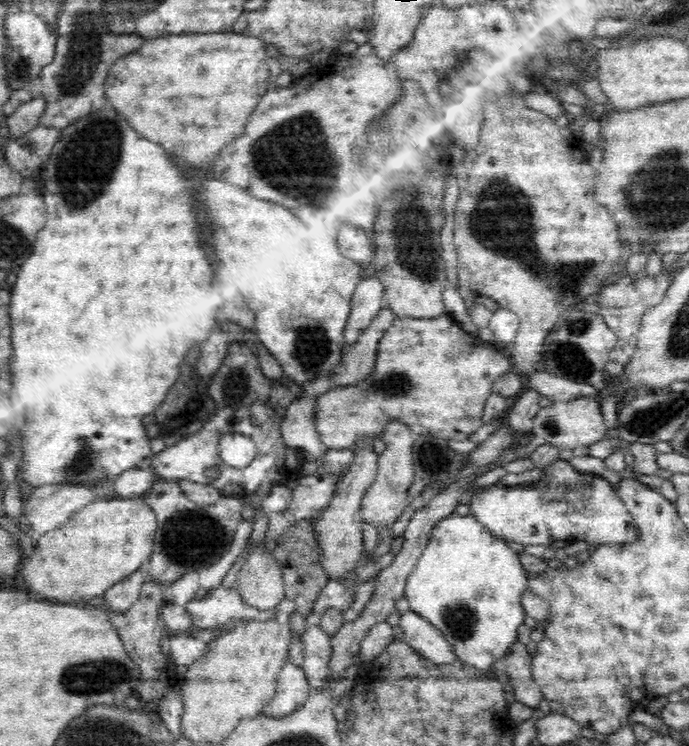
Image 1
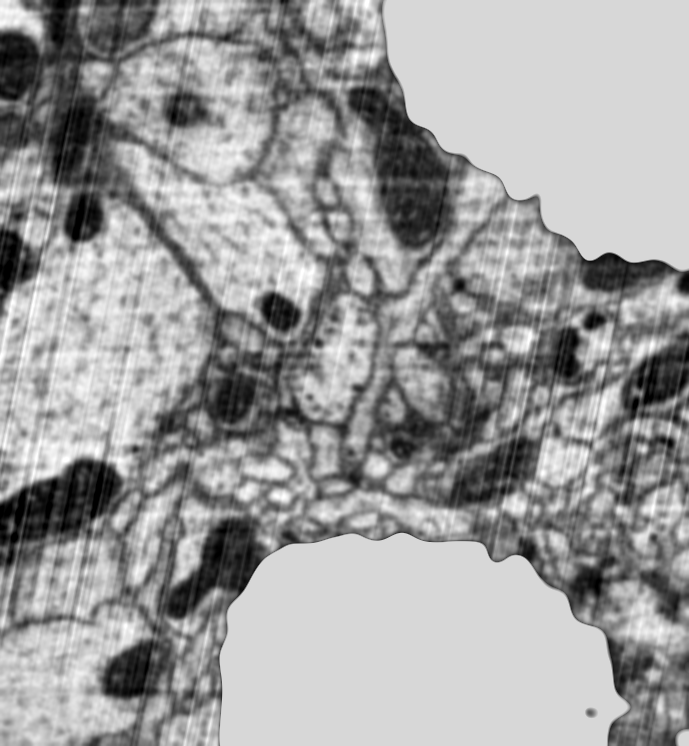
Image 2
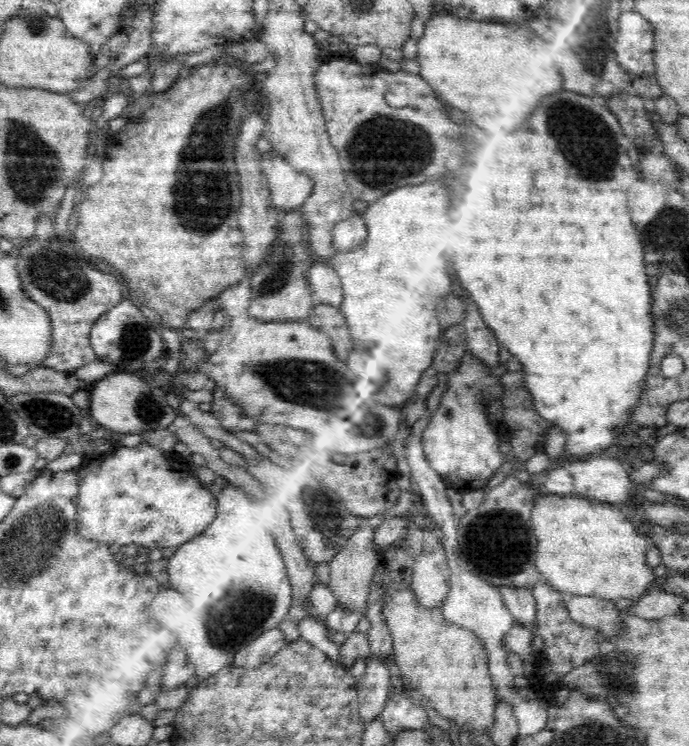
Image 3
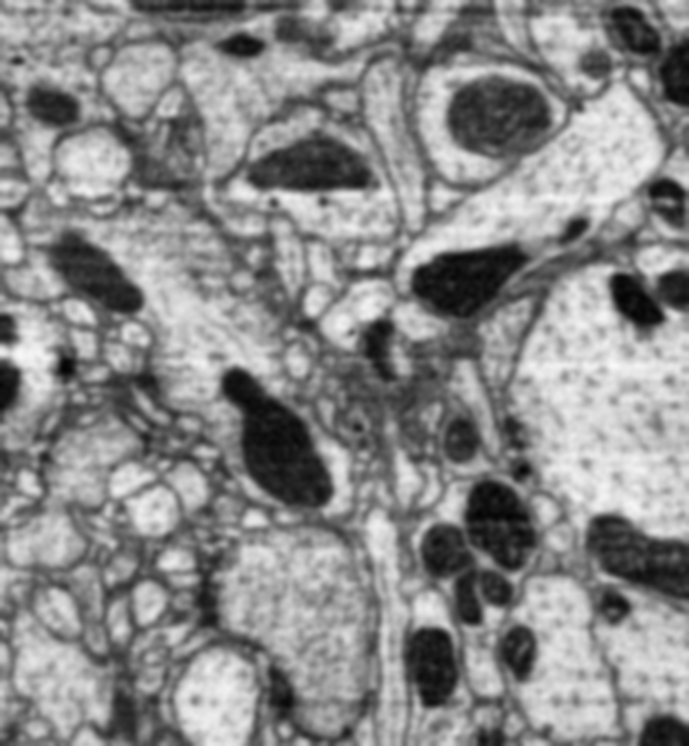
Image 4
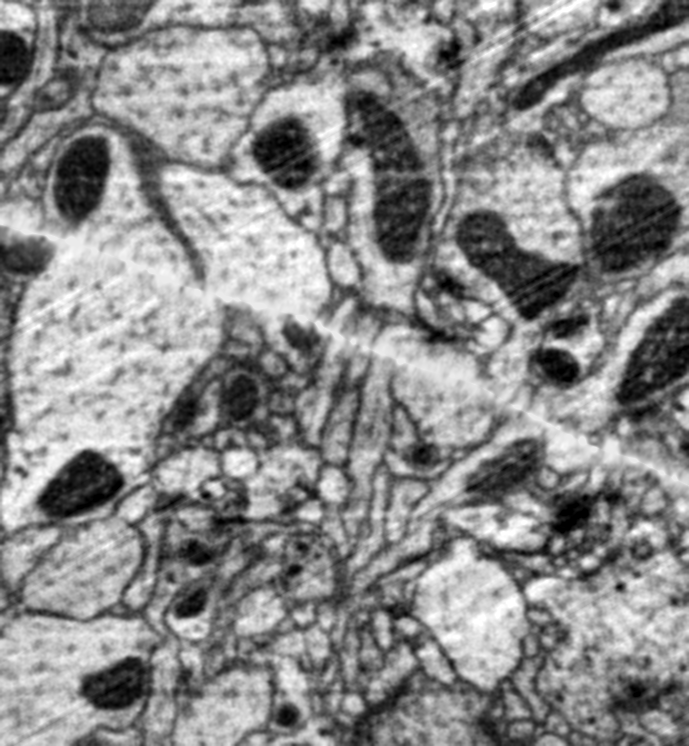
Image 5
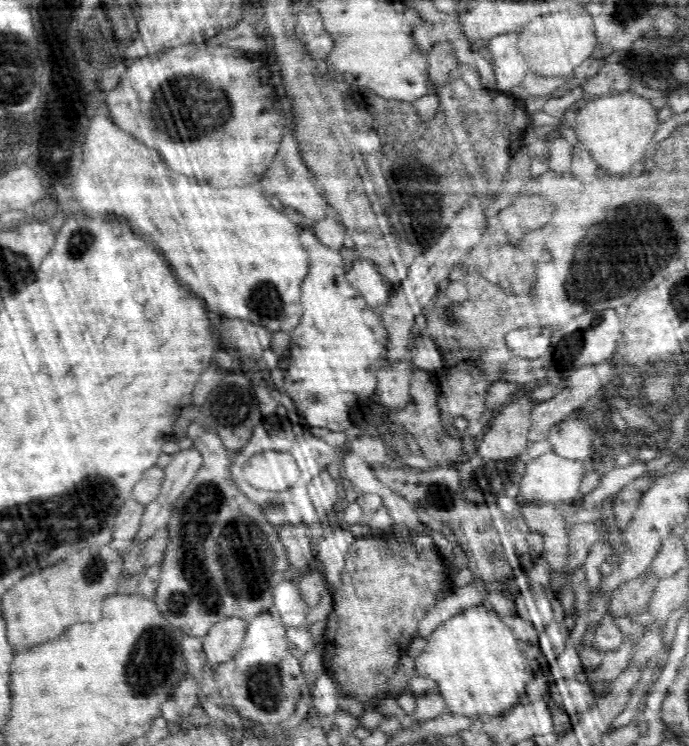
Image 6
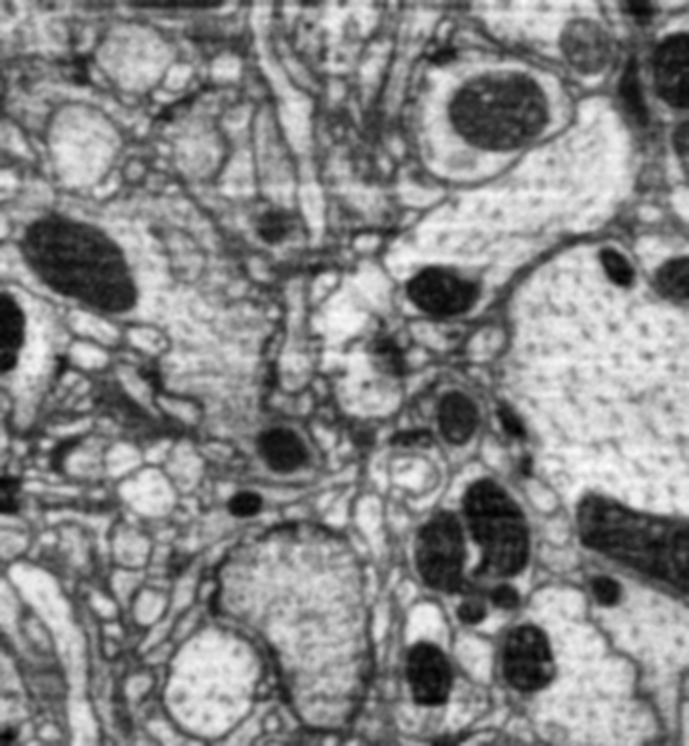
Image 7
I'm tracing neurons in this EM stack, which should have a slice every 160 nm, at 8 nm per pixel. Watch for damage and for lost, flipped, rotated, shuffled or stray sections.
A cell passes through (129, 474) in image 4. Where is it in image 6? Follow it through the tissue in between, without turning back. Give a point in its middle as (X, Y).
(572, 439)

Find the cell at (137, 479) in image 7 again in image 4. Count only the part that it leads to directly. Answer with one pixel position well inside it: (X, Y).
(154, 514)

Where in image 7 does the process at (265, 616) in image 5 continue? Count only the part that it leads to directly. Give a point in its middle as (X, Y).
(474, 654)

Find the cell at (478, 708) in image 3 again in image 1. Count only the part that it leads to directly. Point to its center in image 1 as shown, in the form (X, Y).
(238, 676)

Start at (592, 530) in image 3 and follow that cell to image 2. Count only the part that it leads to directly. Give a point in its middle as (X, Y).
(72, 579)

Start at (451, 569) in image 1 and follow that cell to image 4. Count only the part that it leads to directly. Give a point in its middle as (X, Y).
(215, 700)

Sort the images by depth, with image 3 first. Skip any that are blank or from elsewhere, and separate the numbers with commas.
3, 1, 5, 2, 6, 7, 4

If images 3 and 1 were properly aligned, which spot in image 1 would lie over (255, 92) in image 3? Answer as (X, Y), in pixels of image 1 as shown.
(431, 107)

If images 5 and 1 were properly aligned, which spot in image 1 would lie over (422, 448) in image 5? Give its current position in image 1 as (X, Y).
(420, 438)

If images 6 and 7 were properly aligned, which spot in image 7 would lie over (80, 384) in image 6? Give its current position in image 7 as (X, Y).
(608, 384)

